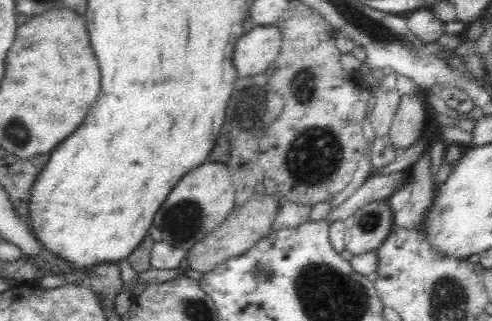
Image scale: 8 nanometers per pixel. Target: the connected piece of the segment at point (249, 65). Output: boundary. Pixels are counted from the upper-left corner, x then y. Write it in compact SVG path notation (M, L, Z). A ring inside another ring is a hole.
M257 25L250 32L241 35L233 49L232 63L237 77L248 78L264 74L275 62L282 40L279 26Z

